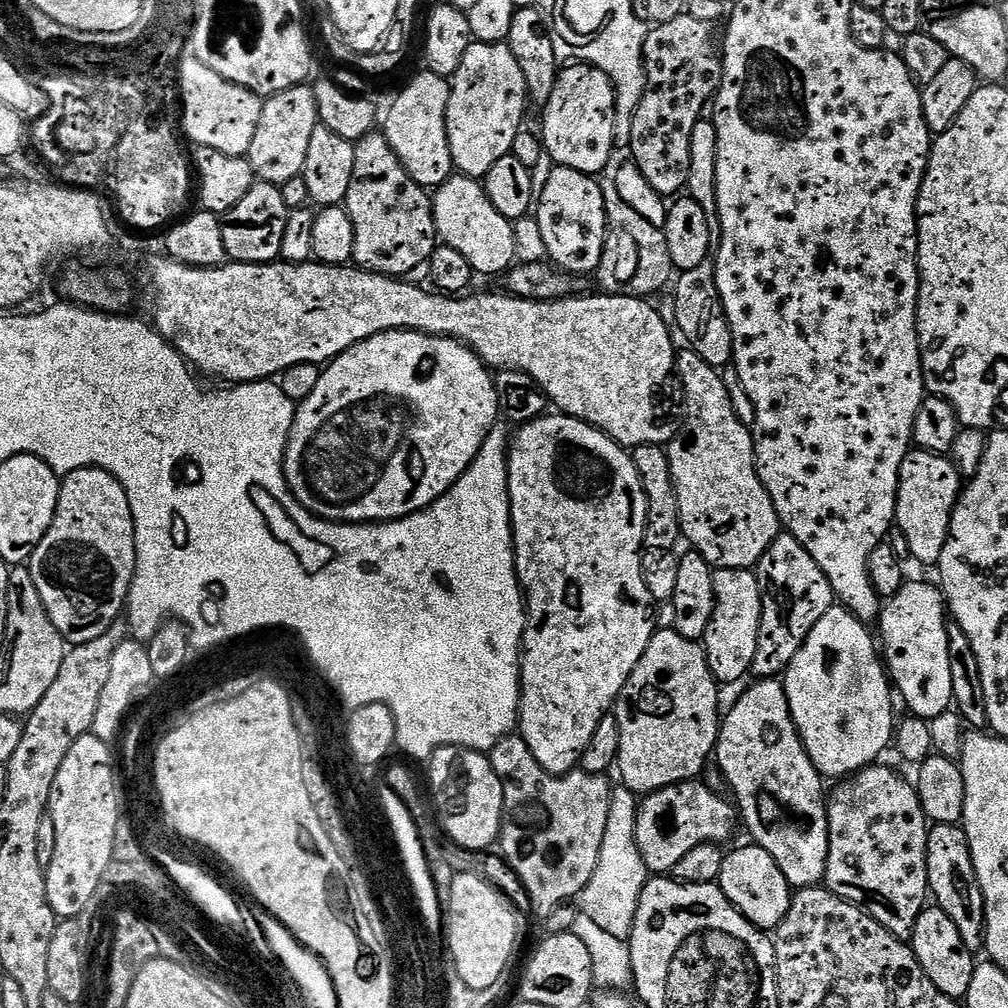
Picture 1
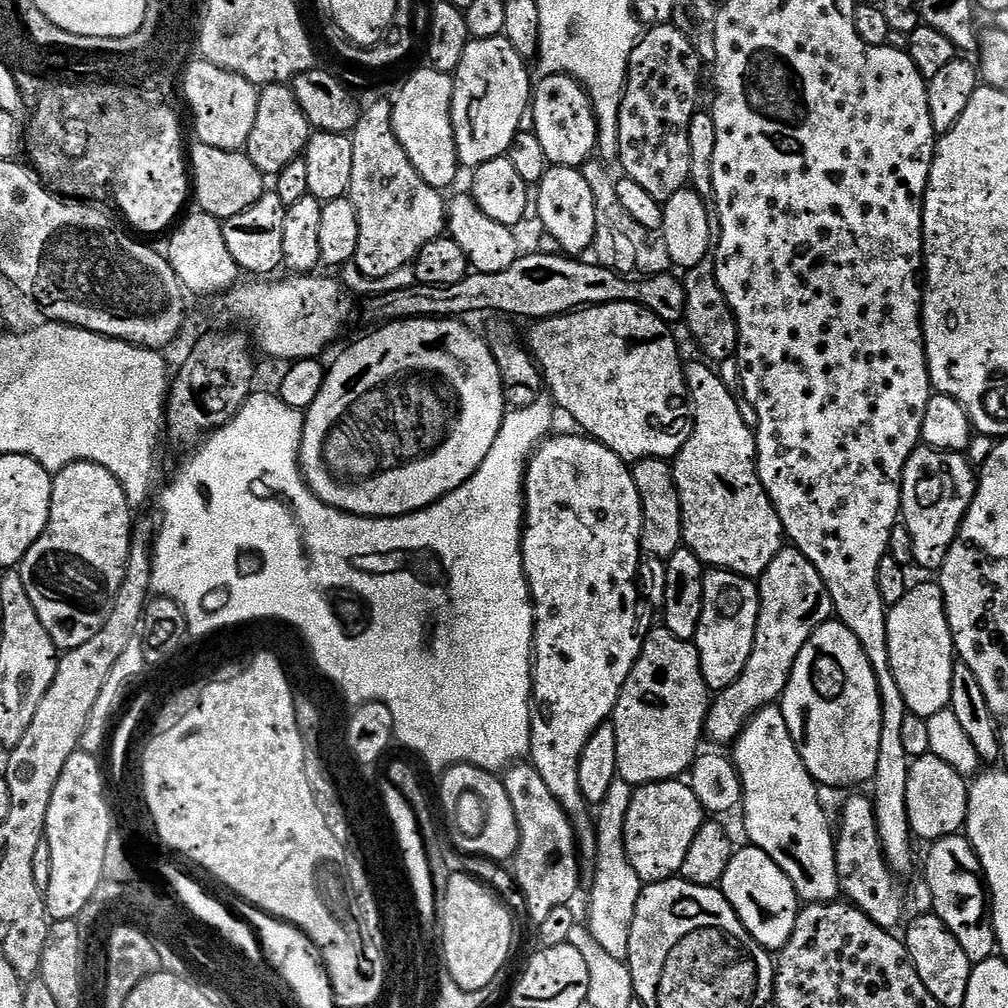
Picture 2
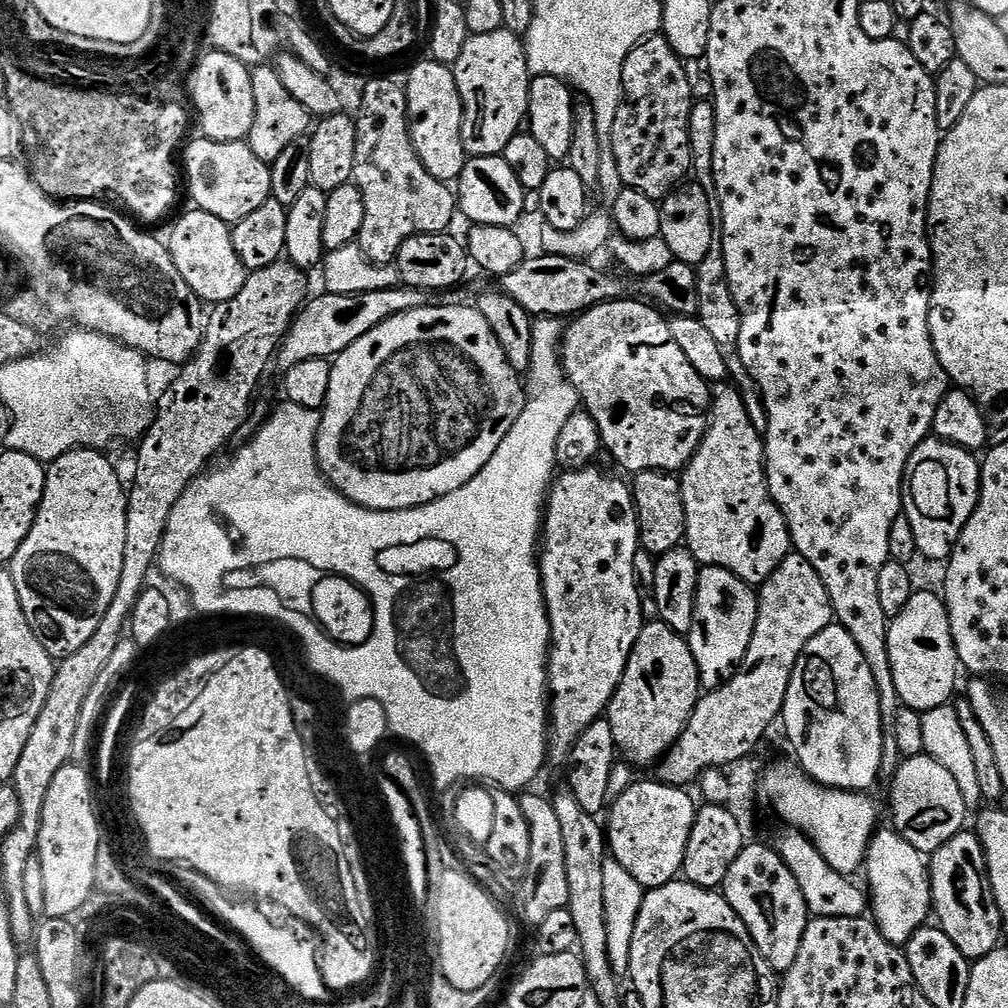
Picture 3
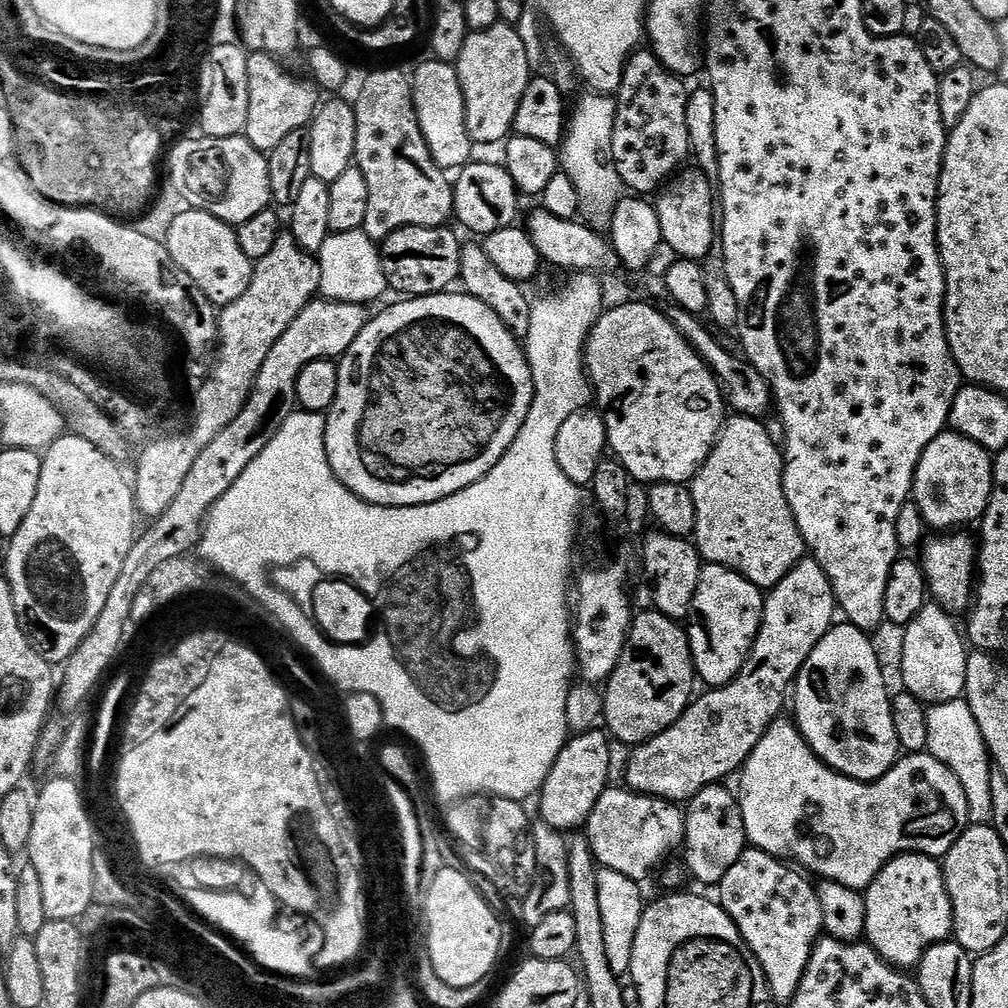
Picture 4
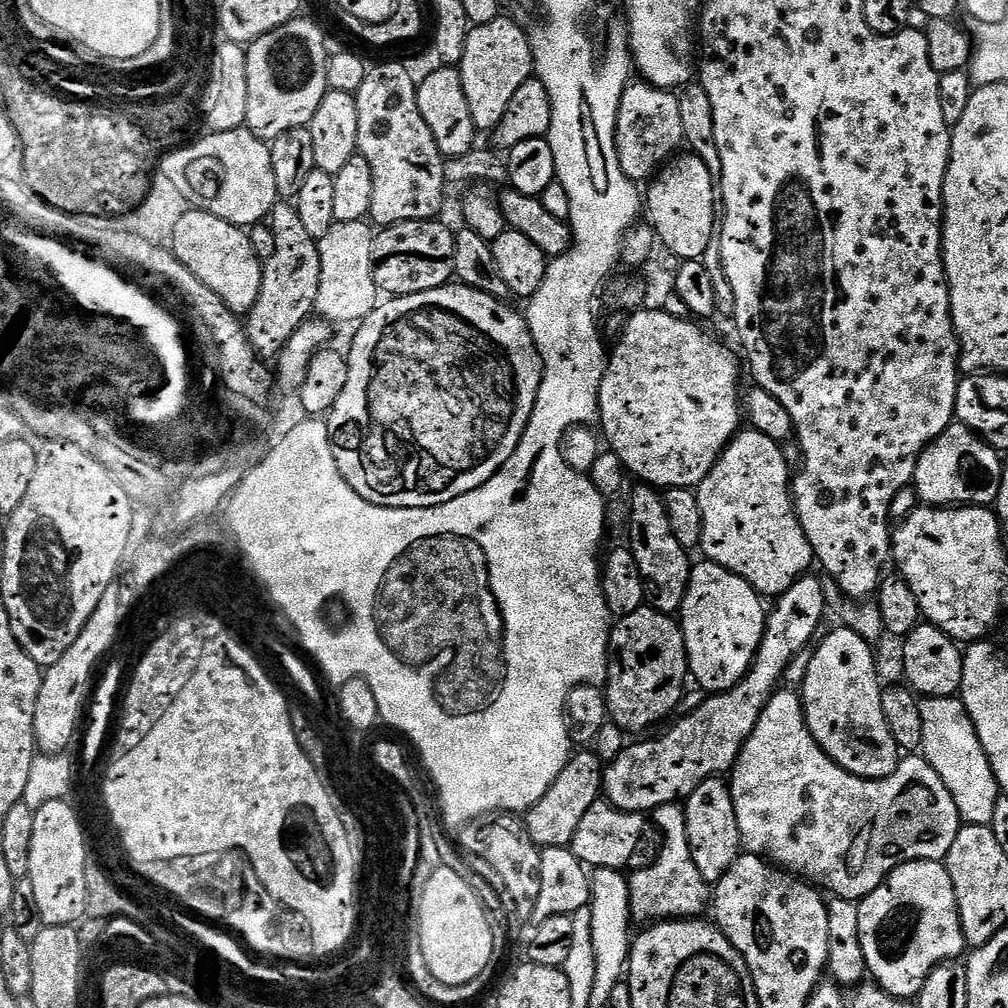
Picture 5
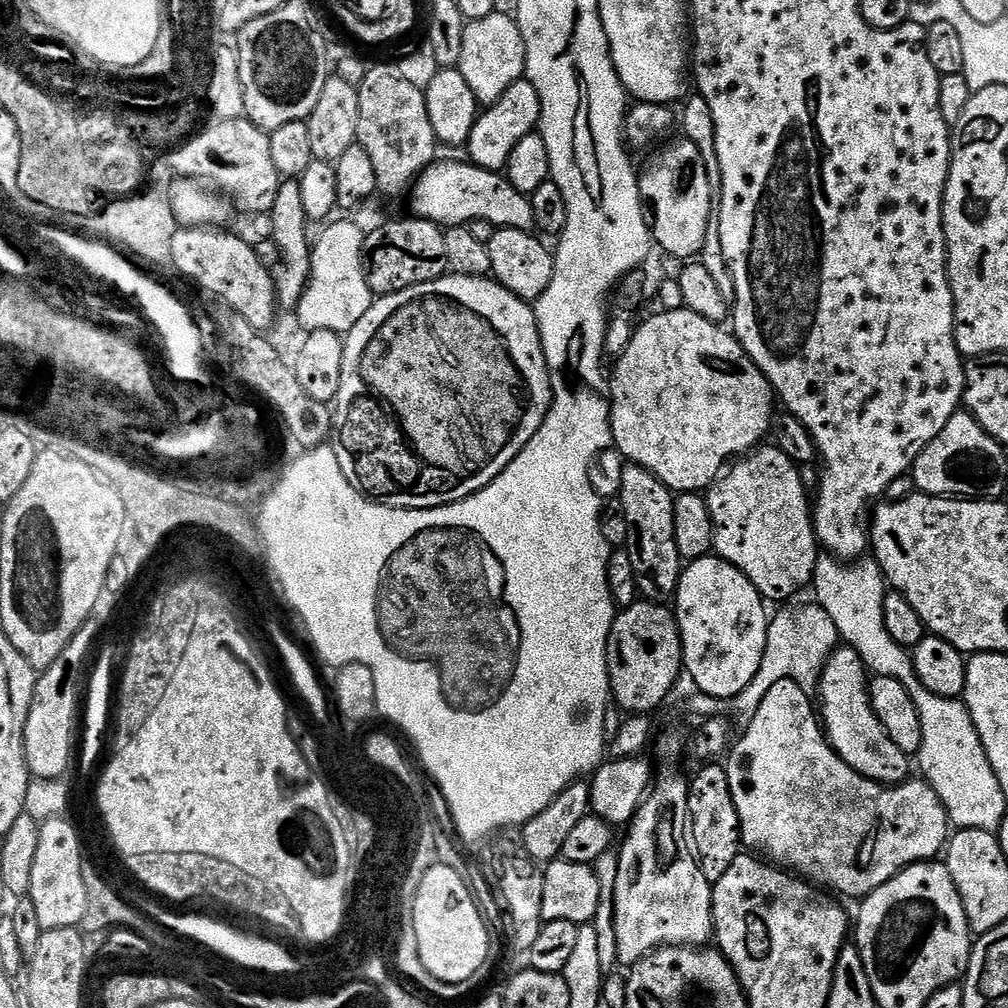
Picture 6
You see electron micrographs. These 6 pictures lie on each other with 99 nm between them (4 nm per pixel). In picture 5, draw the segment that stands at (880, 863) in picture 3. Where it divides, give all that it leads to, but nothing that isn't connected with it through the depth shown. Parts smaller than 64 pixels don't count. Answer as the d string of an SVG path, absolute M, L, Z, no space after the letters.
M915 860L899 864L859 905L858 938L867 975L899 1000L919 997L926 978L939 964L959 961L965 955L966 941L947 863Z

